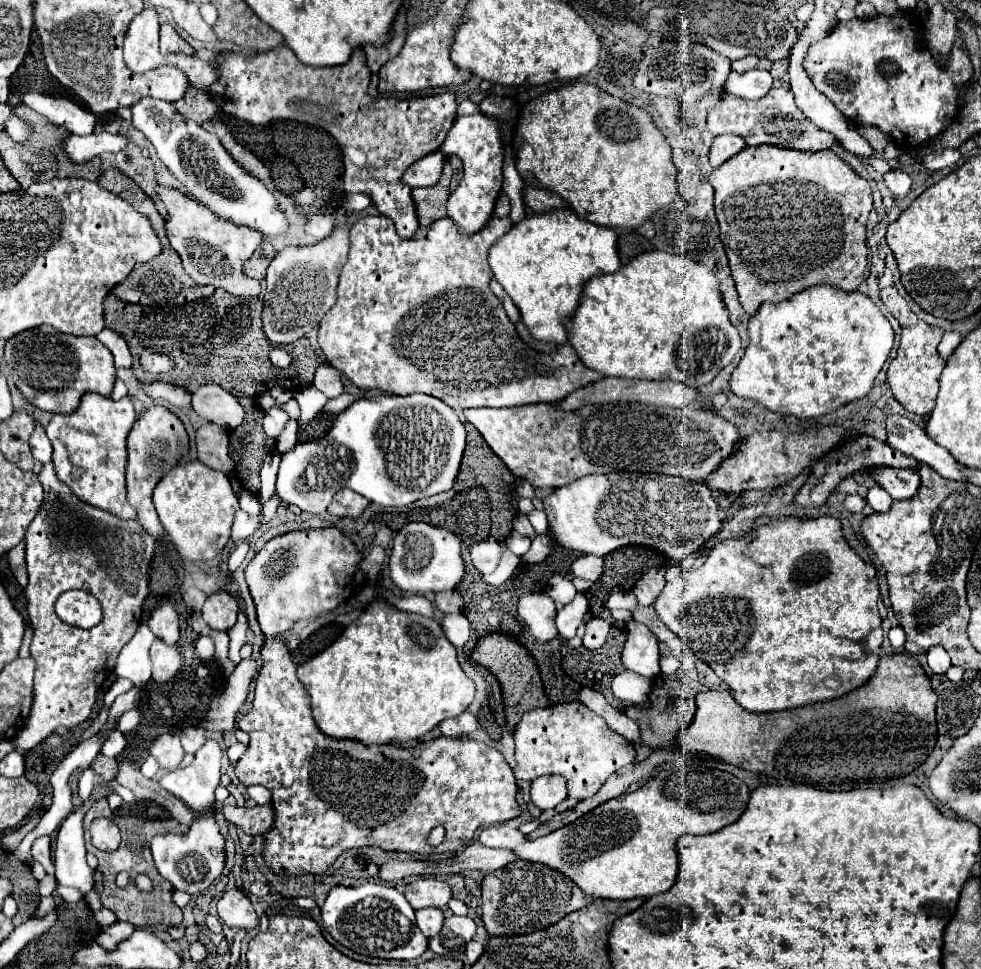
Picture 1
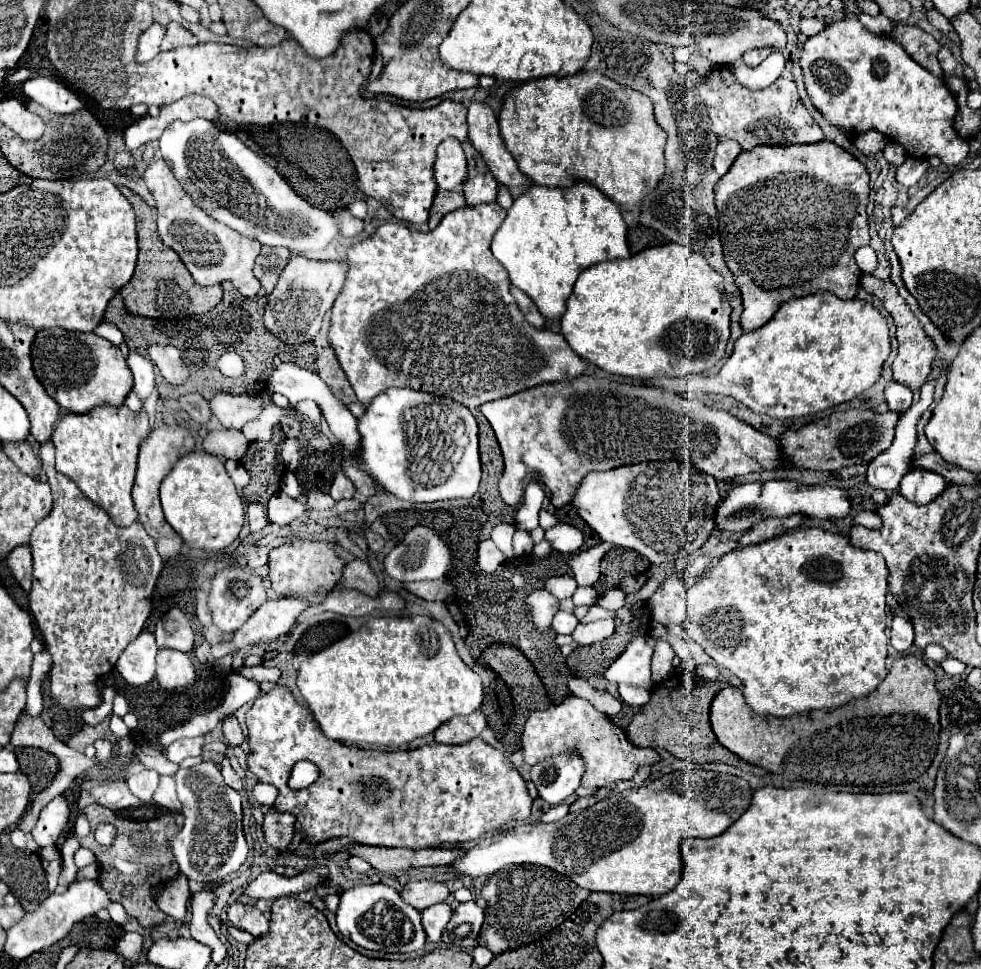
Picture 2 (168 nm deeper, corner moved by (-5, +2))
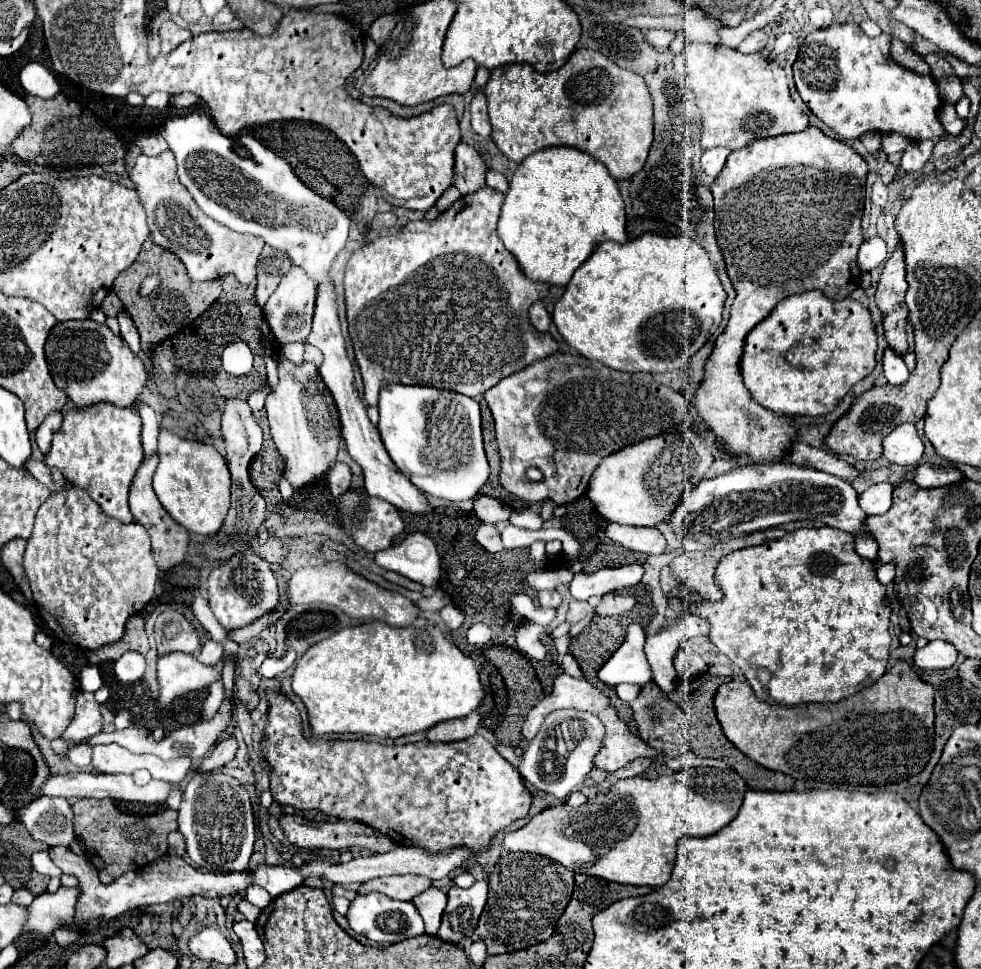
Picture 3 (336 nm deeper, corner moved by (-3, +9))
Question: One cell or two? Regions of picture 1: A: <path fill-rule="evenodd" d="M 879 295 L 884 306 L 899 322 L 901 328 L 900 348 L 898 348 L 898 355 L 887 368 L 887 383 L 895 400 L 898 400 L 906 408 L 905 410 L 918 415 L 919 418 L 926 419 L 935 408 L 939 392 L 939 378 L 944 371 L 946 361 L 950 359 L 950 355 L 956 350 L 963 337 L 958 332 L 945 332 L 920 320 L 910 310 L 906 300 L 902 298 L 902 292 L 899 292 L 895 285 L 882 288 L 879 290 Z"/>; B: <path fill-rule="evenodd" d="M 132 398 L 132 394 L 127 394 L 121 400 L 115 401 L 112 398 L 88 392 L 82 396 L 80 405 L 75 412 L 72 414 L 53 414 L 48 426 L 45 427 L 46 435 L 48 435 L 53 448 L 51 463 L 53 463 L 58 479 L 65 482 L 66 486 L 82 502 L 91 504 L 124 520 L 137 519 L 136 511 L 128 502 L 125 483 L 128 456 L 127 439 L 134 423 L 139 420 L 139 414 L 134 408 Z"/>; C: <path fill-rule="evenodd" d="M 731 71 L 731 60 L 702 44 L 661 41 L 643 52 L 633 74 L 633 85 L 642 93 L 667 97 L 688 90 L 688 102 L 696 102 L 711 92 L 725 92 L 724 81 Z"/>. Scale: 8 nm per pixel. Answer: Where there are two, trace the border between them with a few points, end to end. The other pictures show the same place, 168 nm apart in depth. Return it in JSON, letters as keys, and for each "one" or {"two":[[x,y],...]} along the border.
{"A":{"two":[[945,332],[936,346],[937,354],[945,361]]},"B":"one","C":"one"}

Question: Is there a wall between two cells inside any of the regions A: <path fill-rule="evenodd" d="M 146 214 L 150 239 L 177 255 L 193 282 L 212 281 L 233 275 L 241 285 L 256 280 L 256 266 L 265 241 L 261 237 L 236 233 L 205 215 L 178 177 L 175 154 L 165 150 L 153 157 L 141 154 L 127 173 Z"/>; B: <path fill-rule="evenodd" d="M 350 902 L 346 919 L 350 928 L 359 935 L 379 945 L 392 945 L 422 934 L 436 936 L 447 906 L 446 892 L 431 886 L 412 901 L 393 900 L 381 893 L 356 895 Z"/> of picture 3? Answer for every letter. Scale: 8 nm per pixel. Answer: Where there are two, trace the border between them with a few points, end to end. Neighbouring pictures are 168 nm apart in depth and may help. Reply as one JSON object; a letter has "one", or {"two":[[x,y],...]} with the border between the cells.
{"A":"one","B":{"two":[[412,901],[423,921],[422,928],[424,933]]}}

